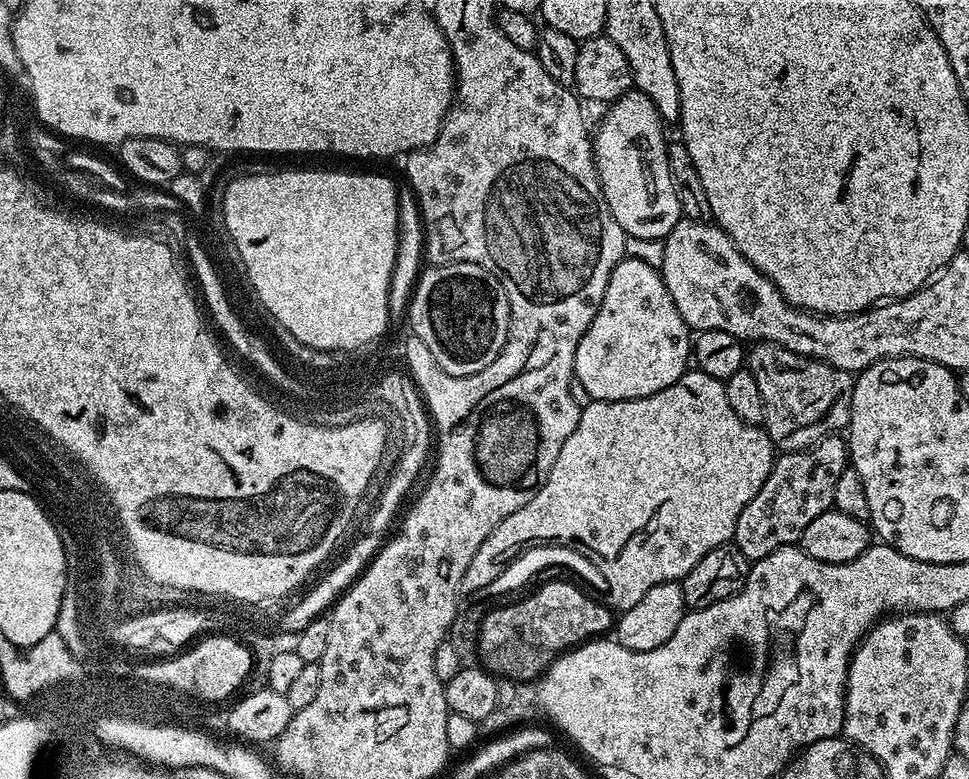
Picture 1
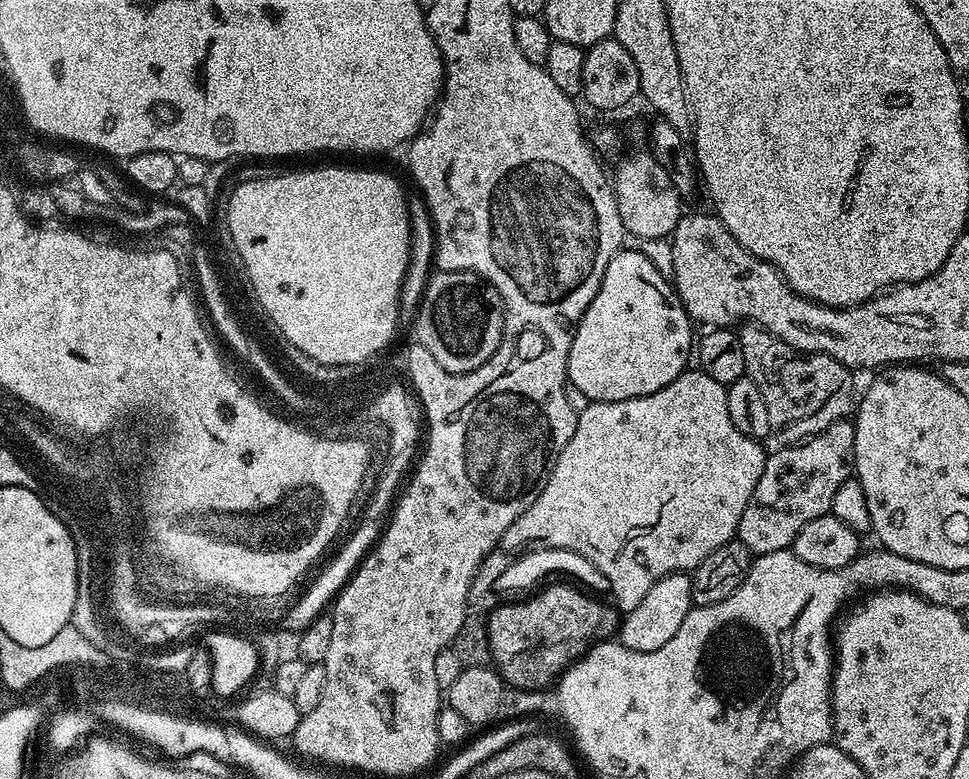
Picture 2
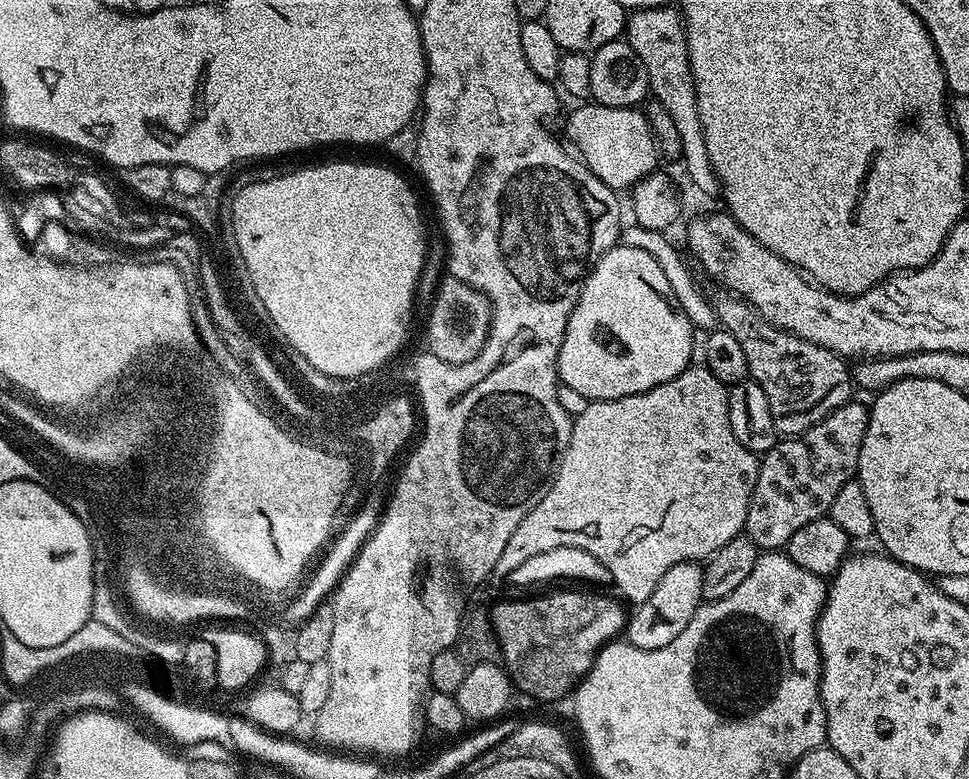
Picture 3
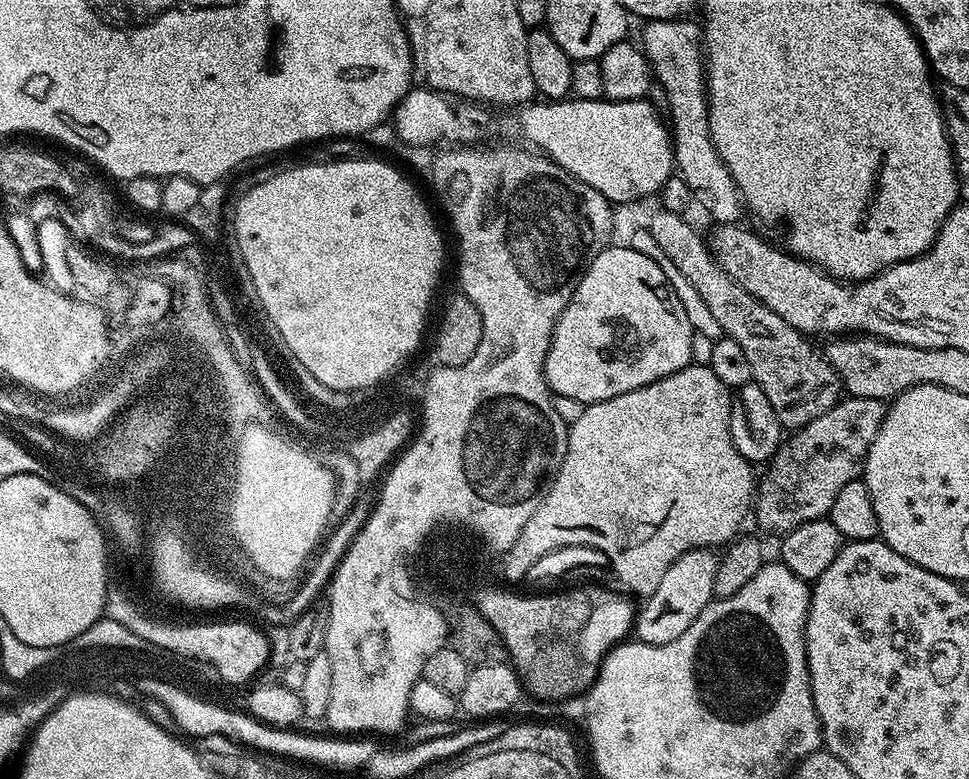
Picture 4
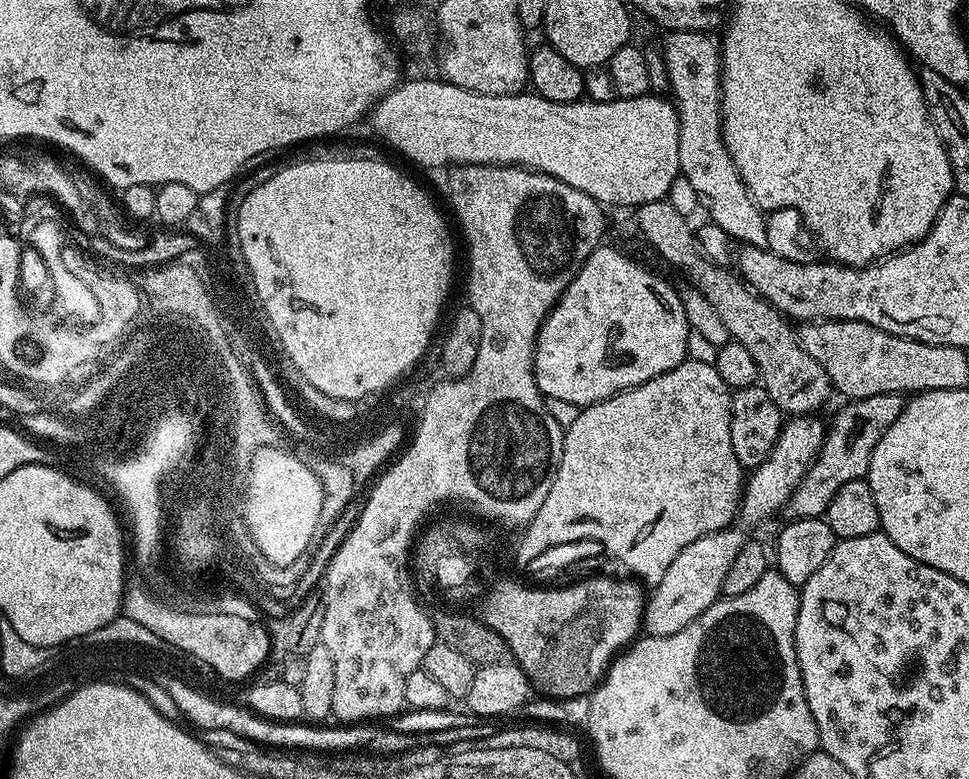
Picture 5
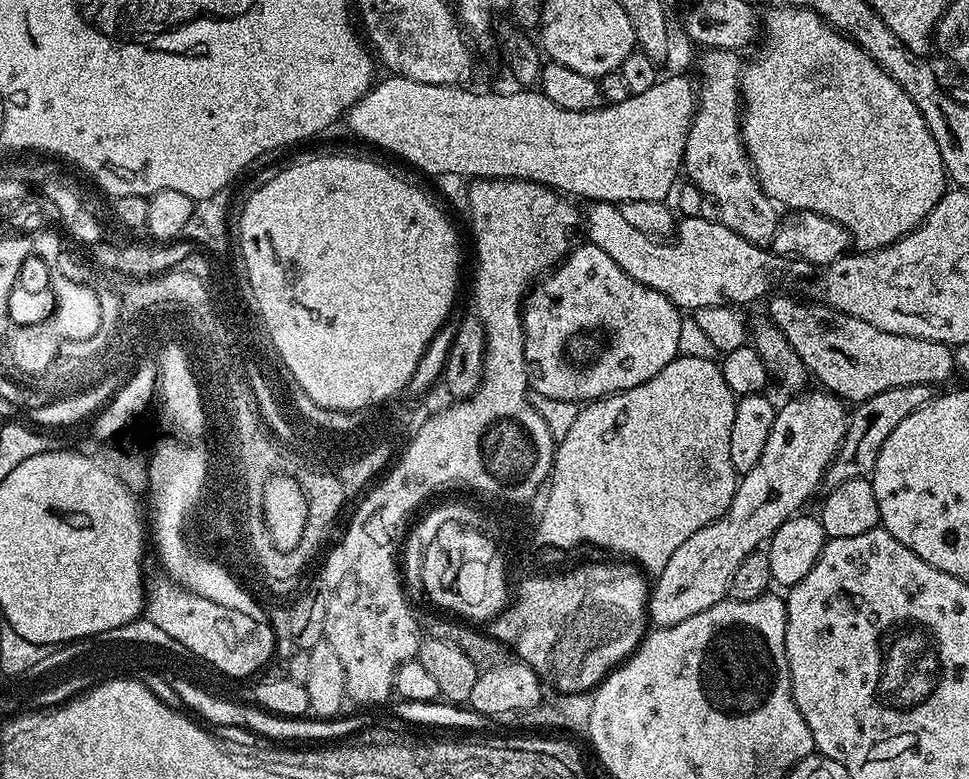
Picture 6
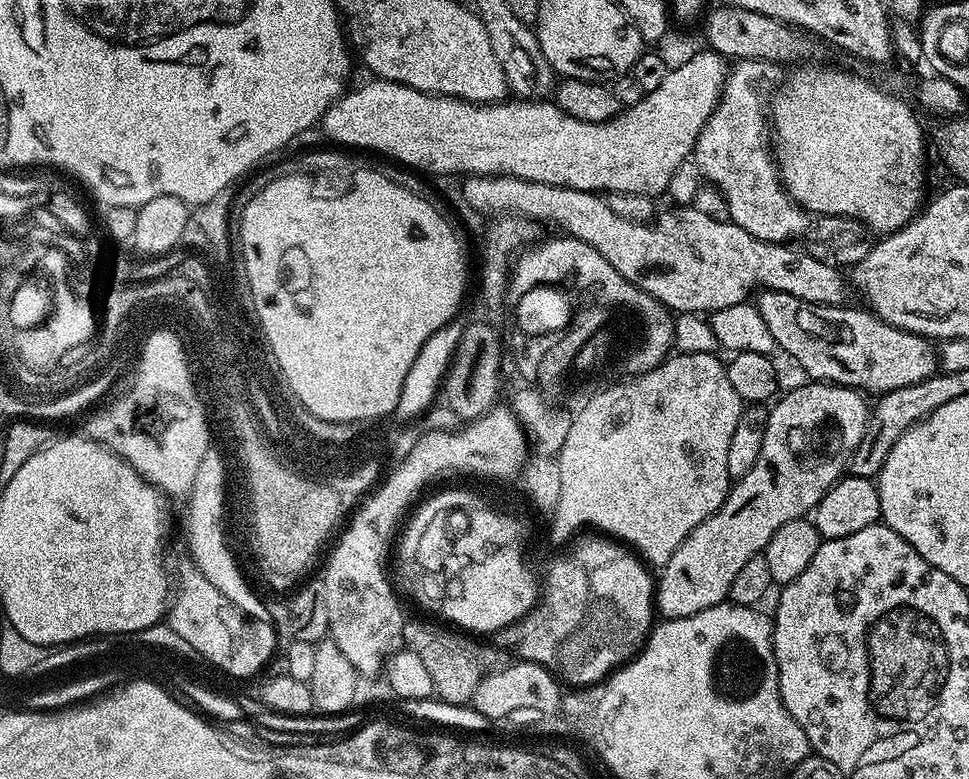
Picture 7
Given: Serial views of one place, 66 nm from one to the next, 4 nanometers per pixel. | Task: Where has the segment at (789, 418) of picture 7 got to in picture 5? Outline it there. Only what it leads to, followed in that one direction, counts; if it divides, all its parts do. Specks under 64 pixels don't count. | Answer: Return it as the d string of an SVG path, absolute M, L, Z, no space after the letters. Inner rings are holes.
M816 414L794 416L781 428L774 450L768 455L766 462L762 462L757 468L751 469L750 475L747 477L744 494L740 501L739 515L741 517L749 516L752 520L768 520L775 512L779 513L783 509L784 503L790 498L790 494L796 489L798 482L802 482L802 478L808 473L808 467L812 465L812 461L820 453L826 431L825 421L820 421L820 418ZM729 526L718 530L714 534L706 534L698 538L698 542L690 542L670 567L662 582L658 582L651 589L652 597L647 597L642 617L642 628L649 636L669 636L678 634L690 622L694 622L711 604L721 599L724 590L724 579L738 558L738 550L746 543L746 536L737 526Z

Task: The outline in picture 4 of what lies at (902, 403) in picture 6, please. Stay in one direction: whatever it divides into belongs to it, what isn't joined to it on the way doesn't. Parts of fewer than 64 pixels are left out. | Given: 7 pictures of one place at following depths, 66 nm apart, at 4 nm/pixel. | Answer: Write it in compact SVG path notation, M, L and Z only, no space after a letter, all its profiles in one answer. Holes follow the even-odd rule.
M848 396L837 400L826 414L795 429L768 461L764 476L762 472L759 477L754 493L754 516L756 512L759 531L783 534L811 520L825 519L842 486L861 479L864 460L884 421L885 411L885 401Z

